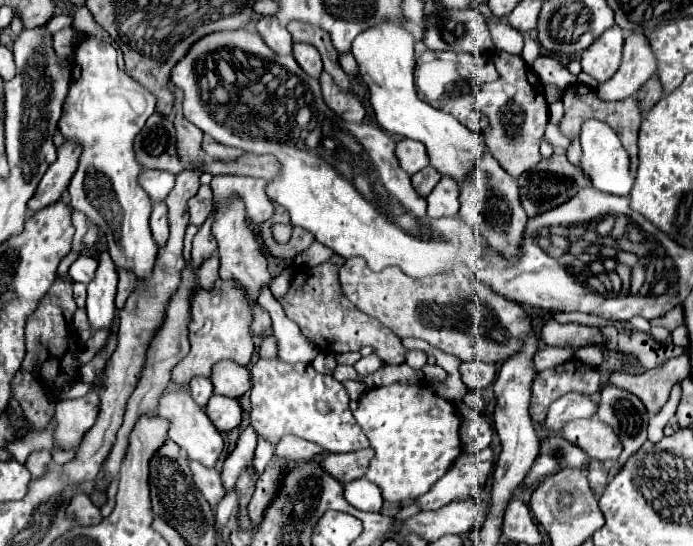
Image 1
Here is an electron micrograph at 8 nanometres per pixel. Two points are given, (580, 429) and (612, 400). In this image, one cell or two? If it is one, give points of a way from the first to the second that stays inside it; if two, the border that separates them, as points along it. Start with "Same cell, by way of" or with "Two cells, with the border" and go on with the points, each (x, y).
Two cells, with the border (598, 417), (599, 420), (611, 426), (623, 447), (619, 459), (613, 463)

